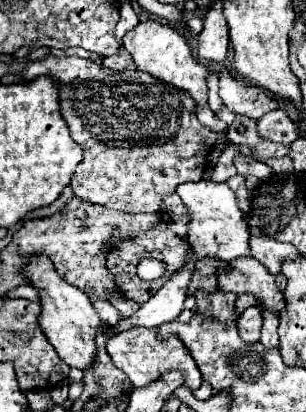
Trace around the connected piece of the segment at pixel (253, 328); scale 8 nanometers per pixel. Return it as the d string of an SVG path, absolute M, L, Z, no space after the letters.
M251 306L247 308L239 318L237 318L237 330L239 330L239 336L247 342L247 344L253 344L259 340L259 332L261 332L261 310L257 306Z

